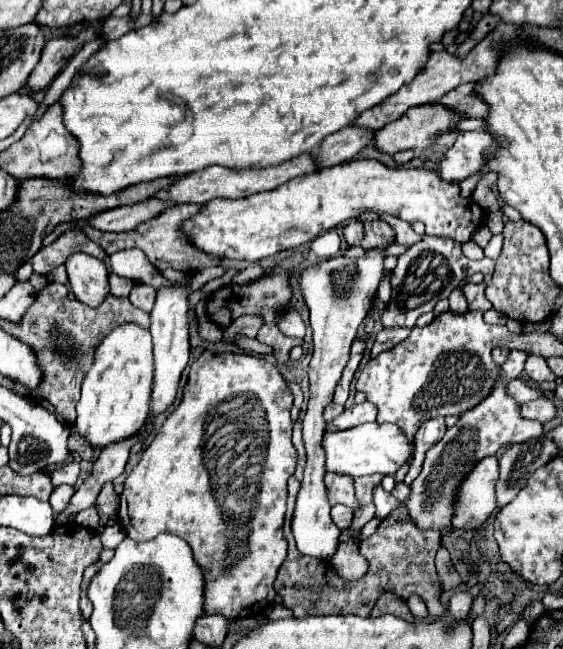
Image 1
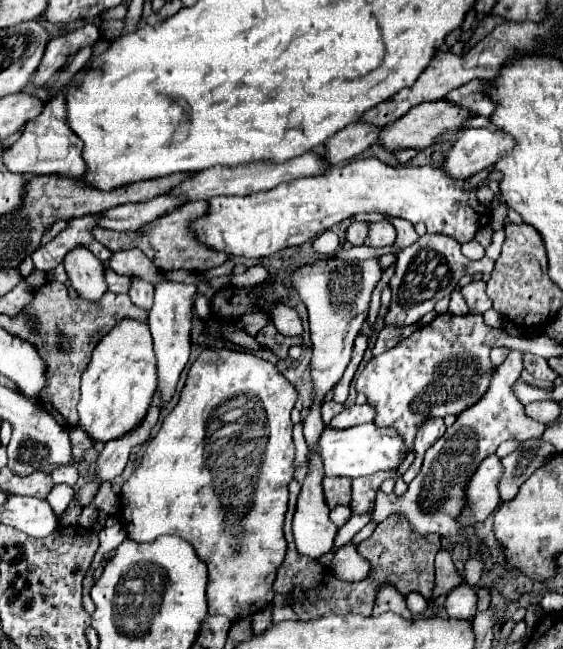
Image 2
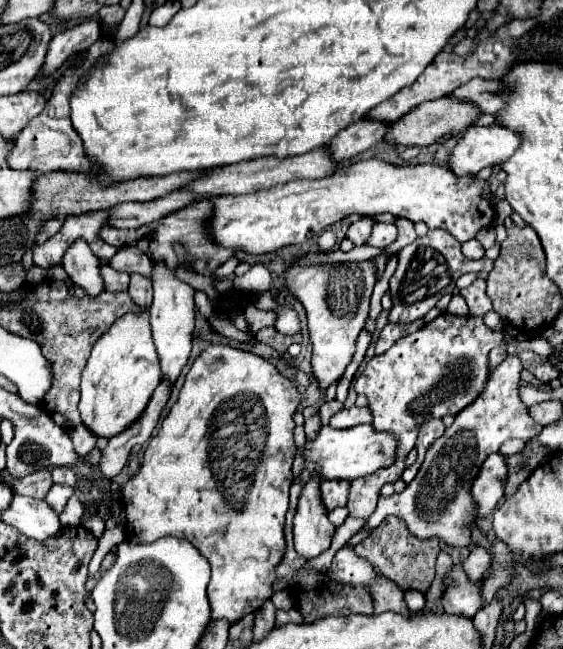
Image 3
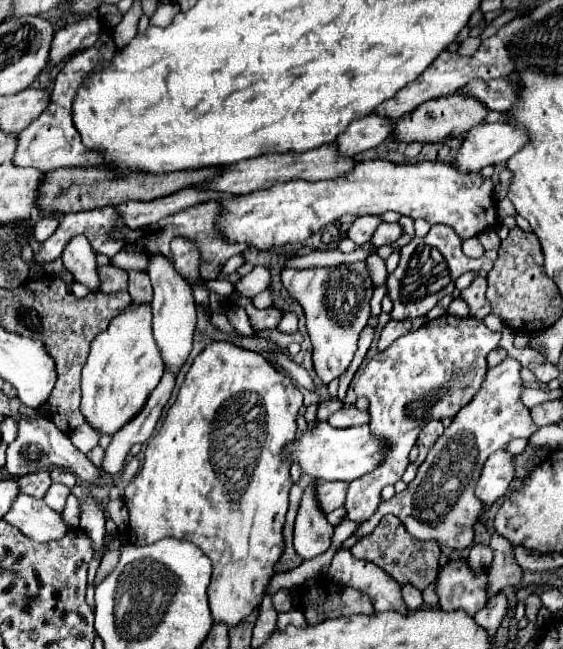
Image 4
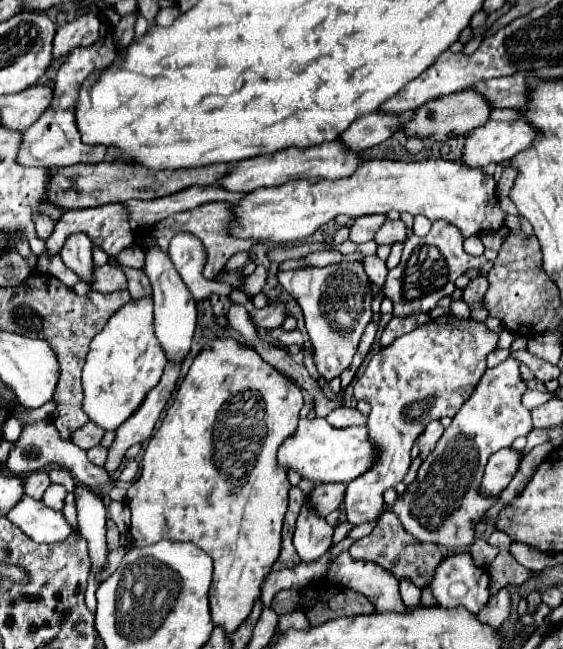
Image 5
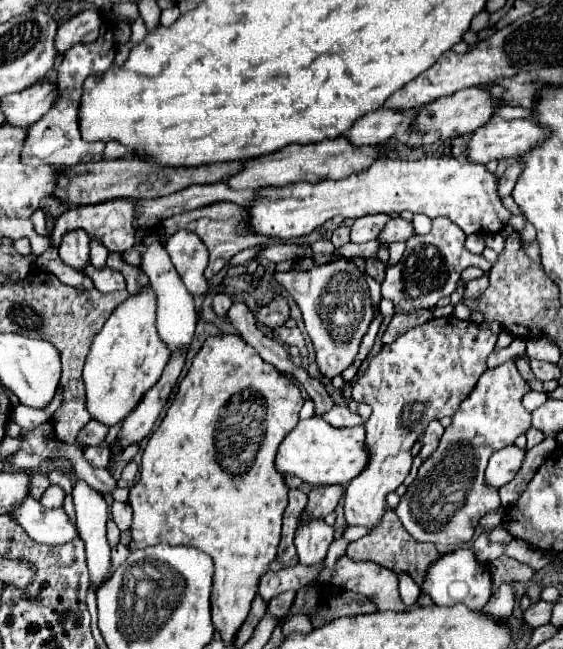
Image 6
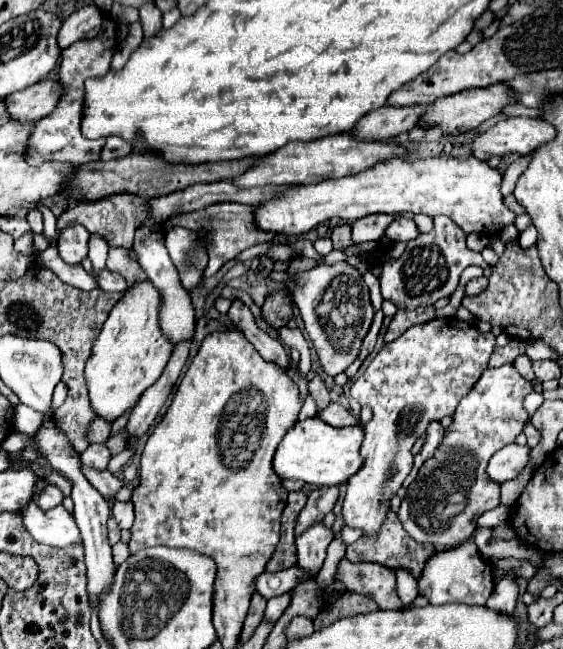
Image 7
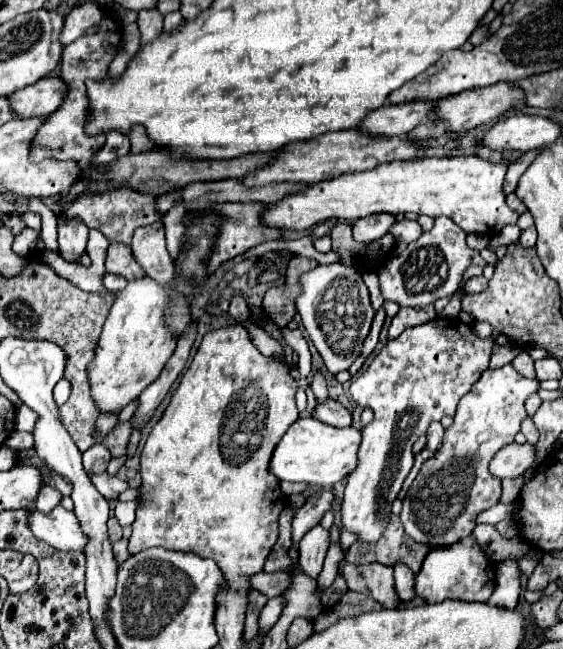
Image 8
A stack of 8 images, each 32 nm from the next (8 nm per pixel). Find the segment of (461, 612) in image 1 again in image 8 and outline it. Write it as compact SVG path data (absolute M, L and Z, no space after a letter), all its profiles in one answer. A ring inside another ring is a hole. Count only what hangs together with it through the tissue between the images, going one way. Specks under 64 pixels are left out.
M466 536L450 546L432 548L424 558L420 570L414 574L414 592L424 602L436 604L446 598L468 600L468 602L486 602L494 592L492 582L492 560L484 552L484 548L474 540L474 536Z

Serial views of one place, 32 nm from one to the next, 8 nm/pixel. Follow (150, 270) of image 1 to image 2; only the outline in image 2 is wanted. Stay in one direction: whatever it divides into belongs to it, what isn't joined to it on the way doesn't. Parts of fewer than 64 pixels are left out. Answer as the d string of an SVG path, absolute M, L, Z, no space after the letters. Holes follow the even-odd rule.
M128 248L128 250L120 250L116 252L108 266L118 272L118 274L126 274L126 276L140 276L150 284L156 284L160 280L160 274L156 270L156 266L146 258L146 254L142 254L138 248Z

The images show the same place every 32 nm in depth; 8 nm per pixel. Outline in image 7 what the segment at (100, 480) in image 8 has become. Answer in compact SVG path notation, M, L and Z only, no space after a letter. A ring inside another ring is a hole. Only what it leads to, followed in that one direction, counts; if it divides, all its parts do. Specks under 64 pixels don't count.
M82 466L82 470L84 470L88 482L90 482L90 484L92 484L104 498L114 498L116 492L124 488L124 482L122 482L120 478L112 476L108 470L98 472L98 470L94 470L94 468L86 468L86 466Z

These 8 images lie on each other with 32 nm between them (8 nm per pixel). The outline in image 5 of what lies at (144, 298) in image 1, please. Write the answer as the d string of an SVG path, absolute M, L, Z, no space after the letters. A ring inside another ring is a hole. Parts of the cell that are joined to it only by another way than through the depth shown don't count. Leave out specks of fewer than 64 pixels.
M110 258L108 264L120 268L120 270L126 274L126 278L128 278L128 292L130 292L132 298L142 298L142 296L148 296L148 294L152 292L150 282L148 282L148 276L146 276L142 270L138 270L138 268L126 268L126 266L118 266L116 258Z

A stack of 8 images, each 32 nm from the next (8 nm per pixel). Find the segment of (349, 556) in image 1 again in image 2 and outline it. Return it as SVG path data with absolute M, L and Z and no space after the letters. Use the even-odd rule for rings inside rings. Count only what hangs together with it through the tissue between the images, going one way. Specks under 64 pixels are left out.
M346 544L334 554L330 572L344 582L362 582L370 576L370 562L356 552L354 544Z

